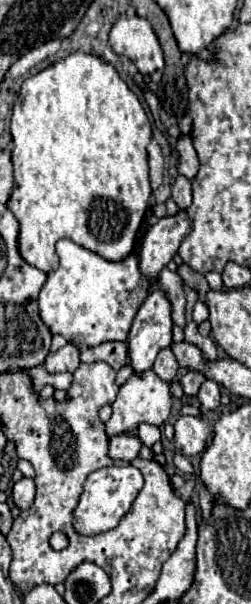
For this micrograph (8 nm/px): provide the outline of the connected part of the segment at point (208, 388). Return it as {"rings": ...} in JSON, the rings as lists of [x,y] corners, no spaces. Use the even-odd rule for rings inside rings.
{"rings":[[[206,379],[202,385],[200,385],[200,391],[198,391],[198,401],[202,403],[202,407],[206,409],[216,409],[220,405],[220,387],[216,381],[212,379]]]}

